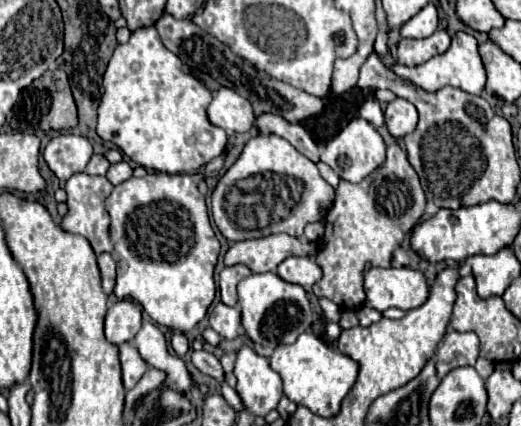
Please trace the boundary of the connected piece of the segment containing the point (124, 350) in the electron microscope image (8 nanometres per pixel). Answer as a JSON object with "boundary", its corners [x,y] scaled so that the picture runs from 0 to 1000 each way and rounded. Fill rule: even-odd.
{"boundary":[[[246,800],[230,810],[230,852],[234,852],[234,899],[238,913],[250,918],[269,885],[280,876],[280,847],[269,838],[265,819]]]}

